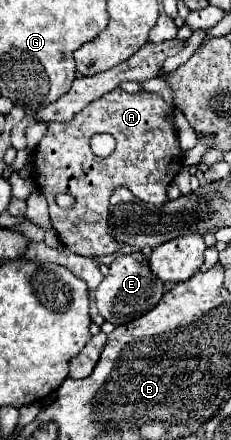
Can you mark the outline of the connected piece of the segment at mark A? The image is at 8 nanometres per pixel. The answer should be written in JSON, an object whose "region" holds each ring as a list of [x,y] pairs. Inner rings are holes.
{"region":[[[114,88],[112,92],[106,92],[104,96],[100,96],[96,102],[90,102],[70,122],[48,124],[44,138],[40,140],[38,148],[32,154],[32,180],[48,200],[50,220],[52,220],[54,230],[58,232],[58,238],[74,254],[100,258],[106,254],[114,254],[122,248],[122,244],[116,240],[116,236],[108,224],[108,200],[110,200],[112,190],[116,186],[128,188],[136,198],[140,198],[142,202],[154,204],[154,206],[162,206],[164,202],[168,202],[166,188],[170,186],[174,176],[184,166],[184,152],[180,148],[172,116],[174,116],[174,108],[170,104],[166,104],[166,100],[156,92],[144,92],[142,90],[142,92],[128,94],[122,88]],[[98,132],[108,132],[116,140],[116,150],[106,158],[100,158],[90,150],[90,138]],[[60,192],[74,196],[76,202],[74,202],[72,210],[62,210],[56,204],[54,198]]]}

